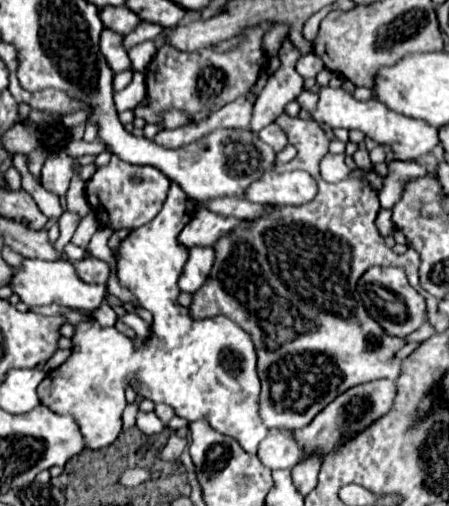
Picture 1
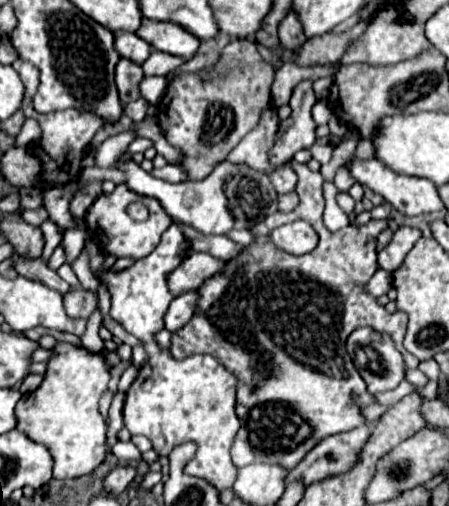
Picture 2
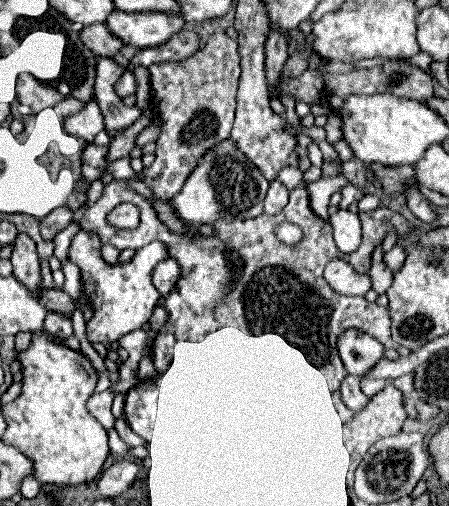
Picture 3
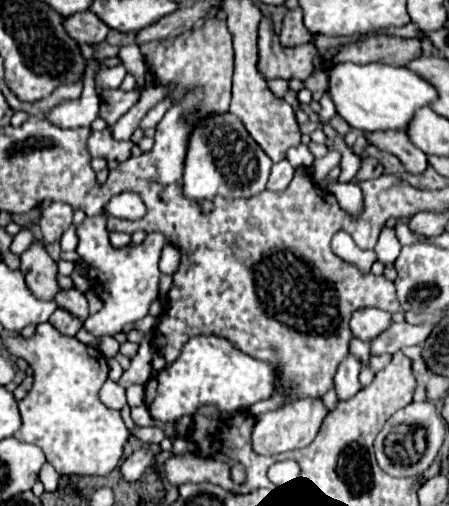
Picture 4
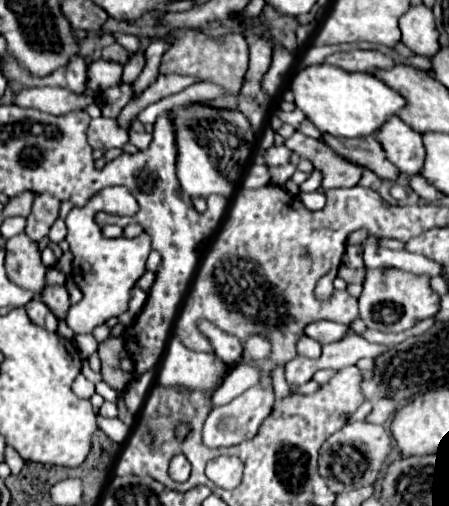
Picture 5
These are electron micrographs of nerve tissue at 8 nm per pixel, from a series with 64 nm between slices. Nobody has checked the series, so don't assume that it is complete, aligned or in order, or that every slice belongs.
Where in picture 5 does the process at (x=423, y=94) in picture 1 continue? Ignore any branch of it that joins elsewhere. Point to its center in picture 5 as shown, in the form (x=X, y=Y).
(x=350, y=105)

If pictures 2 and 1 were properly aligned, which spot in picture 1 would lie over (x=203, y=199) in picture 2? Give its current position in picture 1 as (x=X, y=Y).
(x=200, y=161)

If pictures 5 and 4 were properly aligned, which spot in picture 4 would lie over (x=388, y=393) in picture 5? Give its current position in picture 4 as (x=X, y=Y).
(x=432, y=376)

